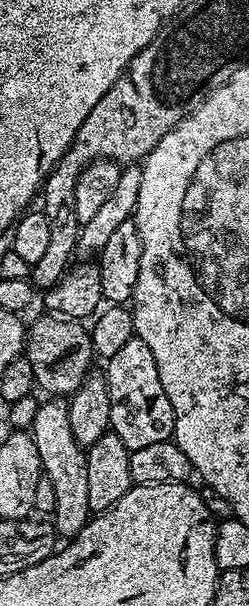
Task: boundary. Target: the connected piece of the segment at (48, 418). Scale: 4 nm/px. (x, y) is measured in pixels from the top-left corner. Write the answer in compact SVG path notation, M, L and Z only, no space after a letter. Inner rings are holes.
M52 397L49 403L41 402L36 408L36 416L30 428L34 445L38 449L38 457L44 466L43 476L50 479L54 487L55 504L50 514L57 536L71 541L88 524L90 512L88 510L87 478L86 478L86 451L70 433L70 417L68 416L67 402Z

